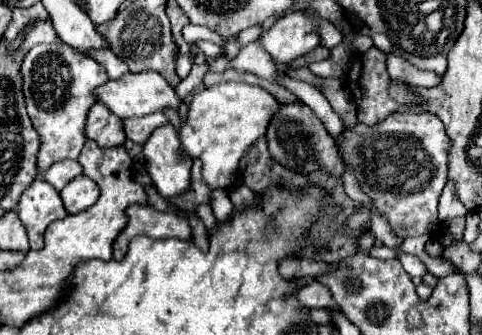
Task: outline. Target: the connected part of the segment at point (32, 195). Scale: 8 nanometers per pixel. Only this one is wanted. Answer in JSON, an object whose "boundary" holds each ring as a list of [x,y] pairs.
{"boundary":[[[37,177],[29,185],[29,189],[25,189],[25,193],[19,199],[17,211],[19,211],[21,221],[27,227],[31,249],[41,249],[43,233],[47,225],[67,215],[63,201],[59,197],[59,191],[53,189],[53,185],[49,185],[41,177]]]}

